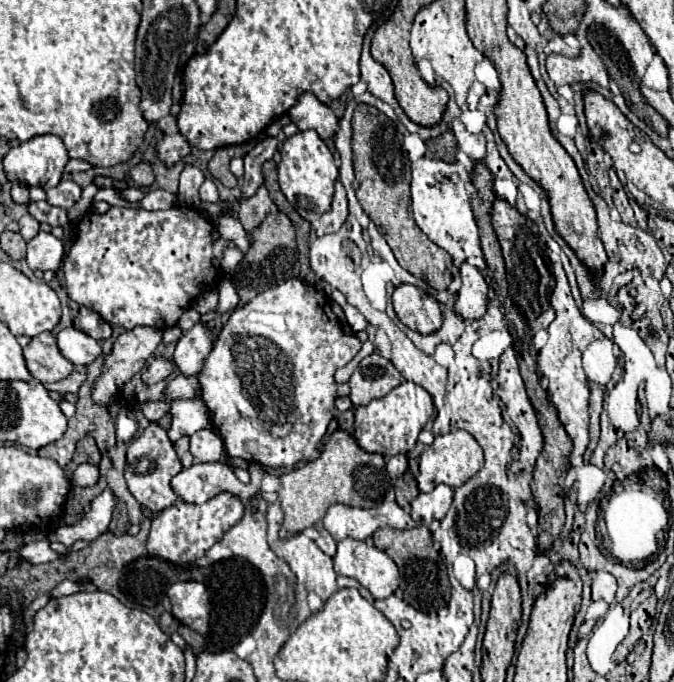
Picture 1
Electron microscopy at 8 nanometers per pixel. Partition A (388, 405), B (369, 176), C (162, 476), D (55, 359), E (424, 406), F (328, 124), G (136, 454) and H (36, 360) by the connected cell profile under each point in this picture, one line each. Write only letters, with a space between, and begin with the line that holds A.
A E
B
C G
D H
F

